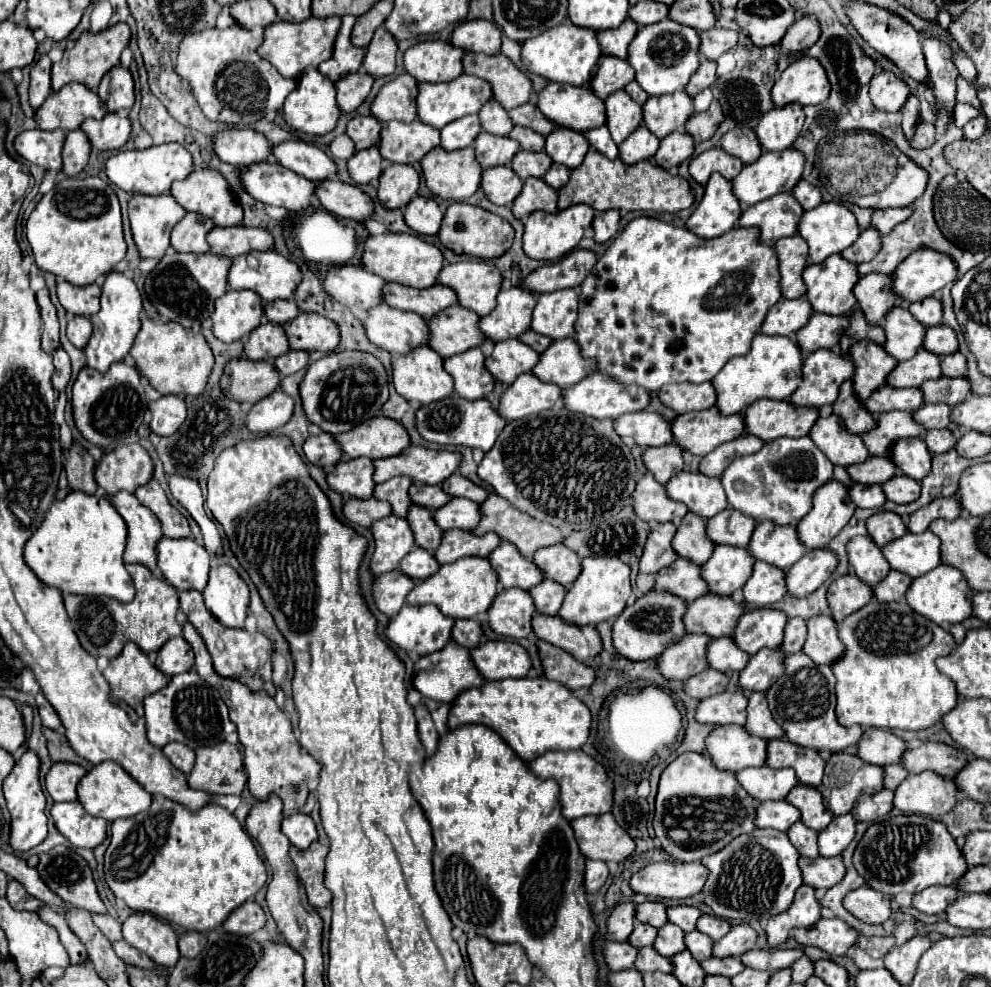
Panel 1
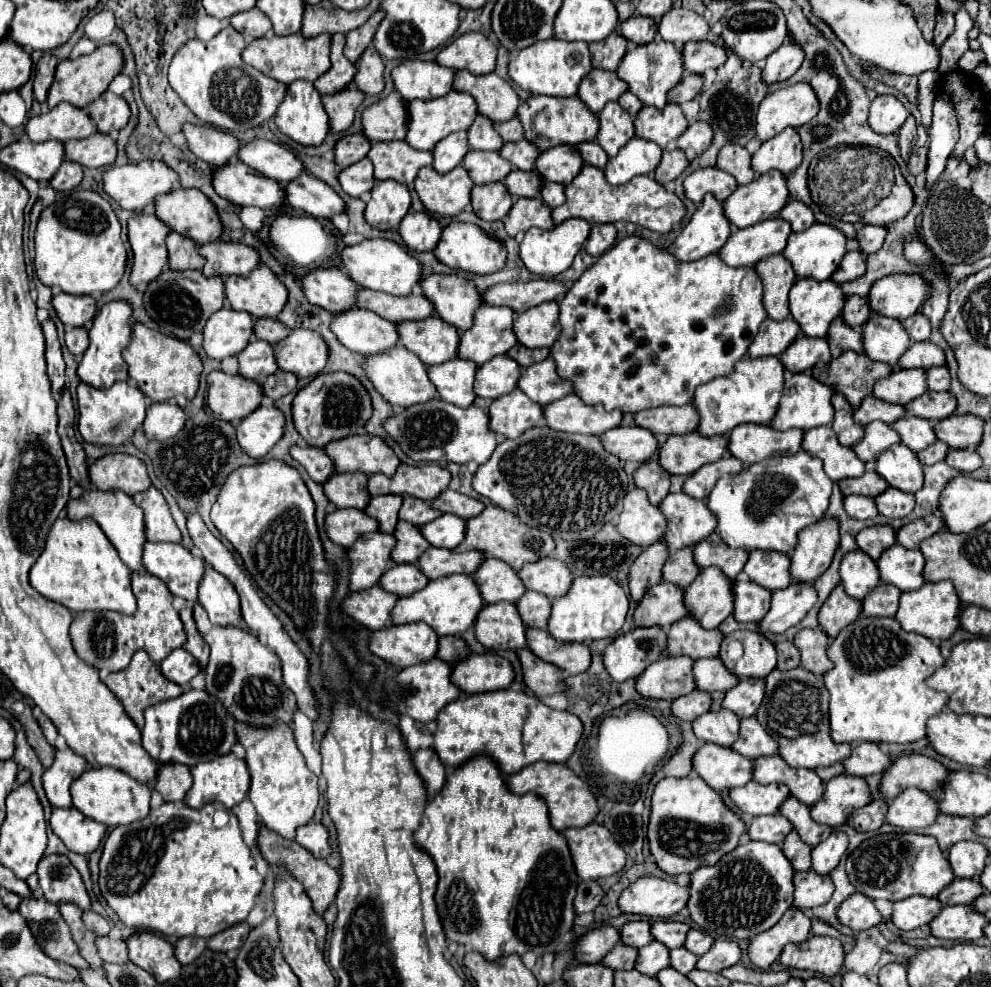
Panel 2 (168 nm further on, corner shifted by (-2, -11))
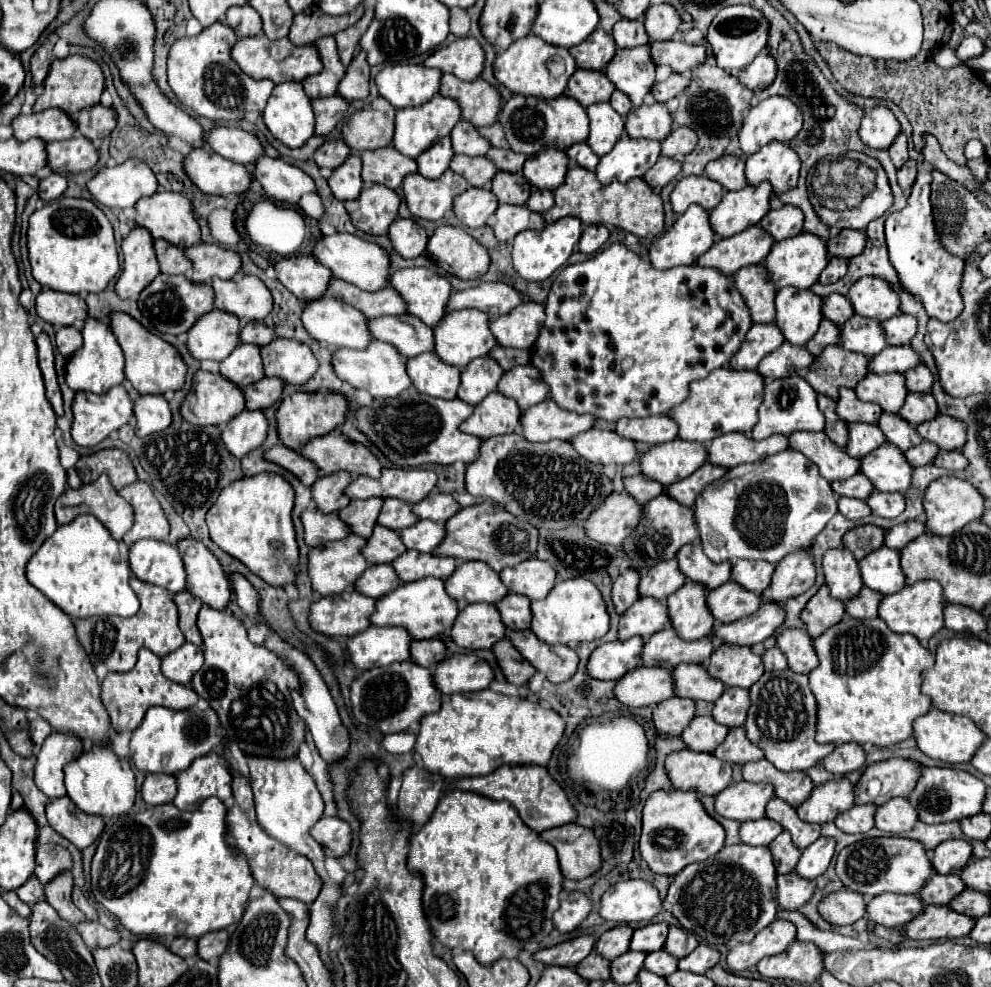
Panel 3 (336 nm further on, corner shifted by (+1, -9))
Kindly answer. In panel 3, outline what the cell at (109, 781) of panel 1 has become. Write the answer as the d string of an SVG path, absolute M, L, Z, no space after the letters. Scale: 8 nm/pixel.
M93 744L89 752L83 752L77 756L77 760L65 764L65 786L67 786L67 796L75 802L79 810L85 814L99 814L103 818L111 816L123 816L127 814L137 796L137 786L135 786L135 774L125 758L119 758L113 754L111 746L105 744Z

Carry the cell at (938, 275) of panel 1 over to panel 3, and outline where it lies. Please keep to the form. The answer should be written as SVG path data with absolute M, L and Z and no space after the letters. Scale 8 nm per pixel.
M861 278L849 288L847 298L859 316L885 322L899 312L897 294L883 282L883 278Z

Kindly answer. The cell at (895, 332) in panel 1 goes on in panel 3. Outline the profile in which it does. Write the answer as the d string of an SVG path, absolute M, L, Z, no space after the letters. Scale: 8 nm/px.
M853 314L843 326L841 326L841 346L851 352L865 354L867 358L879 354L887 342L885 334L879 322L873 322L871 318L861 318L859 314Z

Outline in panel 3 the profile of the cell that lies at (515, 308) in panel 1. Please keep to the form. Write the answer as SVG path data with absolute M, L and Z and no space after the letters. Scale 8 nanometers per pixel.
M455 310L445 314L445 322L433 328L435 334L435 354L447 362L449 366L457 366L463 370L473 358L487 356L493 346L497 346L495 336L487 326L487 314L481 310Z

